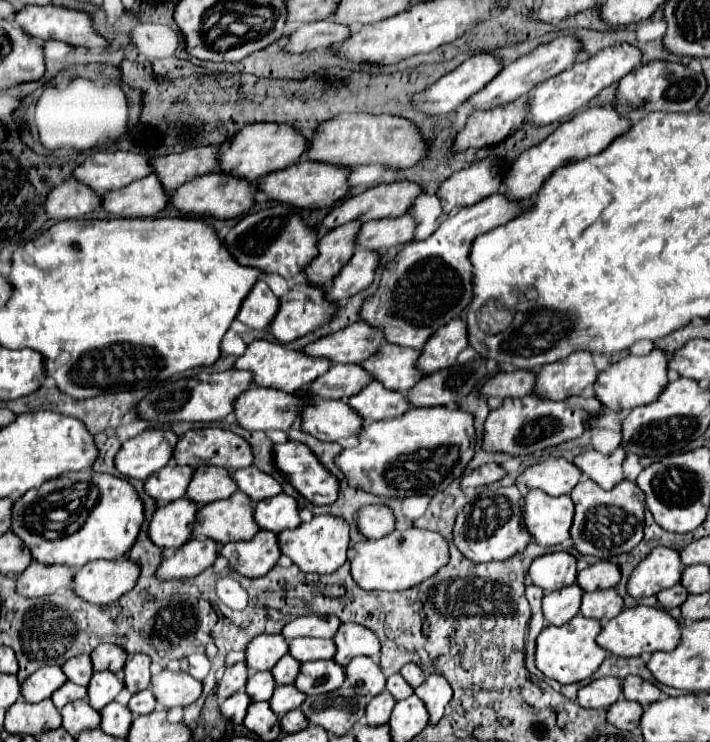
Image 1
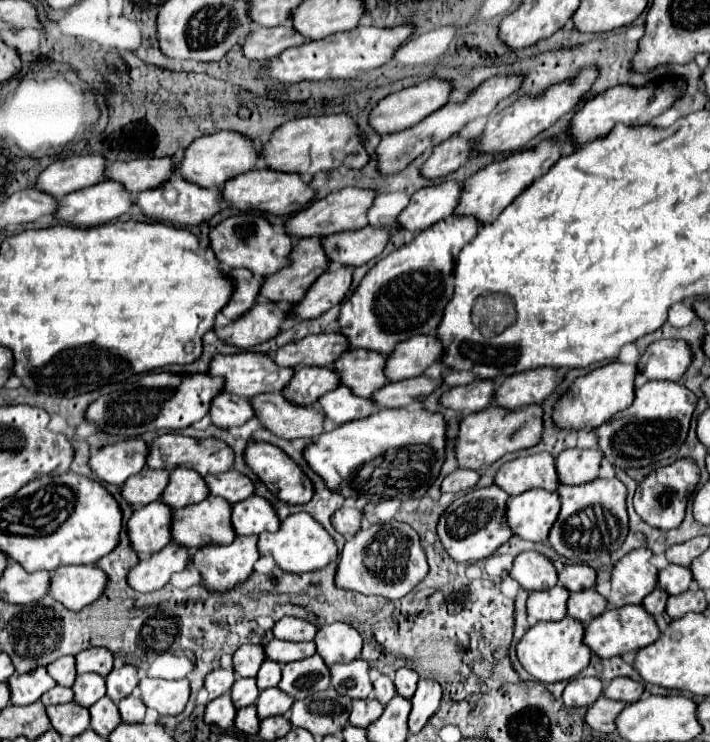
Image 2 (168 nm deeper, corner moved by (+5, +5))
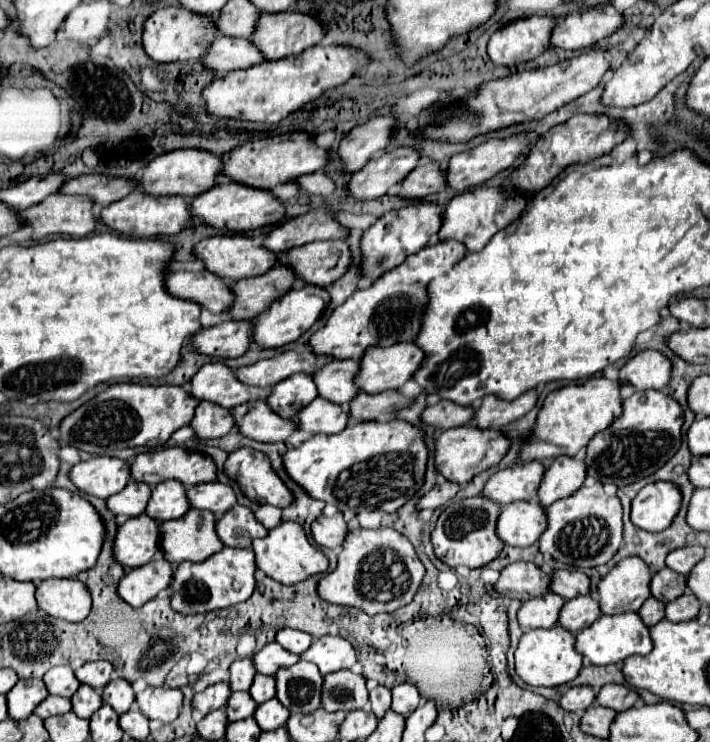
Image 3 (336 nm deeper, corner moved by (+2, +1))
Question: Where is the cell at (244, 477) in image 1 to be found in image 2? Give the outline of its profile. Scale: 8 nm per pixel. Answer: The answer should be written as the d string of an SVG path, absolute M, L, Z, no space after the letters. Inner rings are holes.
M229 469L227 473L217 473L211 477L205 477L205 483L207 483L211 495L223 497L231 505L255 495L255 483L245 473L239 473L235 469Z

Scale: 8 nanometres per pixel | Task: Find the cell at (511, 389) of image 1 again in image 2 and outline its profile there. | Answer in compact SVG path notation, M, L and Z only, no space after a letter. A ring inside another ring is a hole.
M477 379L469 385L455 387L447 393L443 393L441 403L449 409L461 411L461 413L475 413L491 405L491 393L495 393L495 381L483 381Z

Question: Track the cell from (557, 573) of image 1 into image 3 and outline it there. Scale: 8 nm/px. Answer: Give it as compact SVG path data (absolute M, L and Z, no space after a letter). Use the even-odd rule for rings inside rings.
M510 563L500 571L500 579L494 589L500 595L508 595L518 601L542 597L548 591L550 577L542 573L534 563Z

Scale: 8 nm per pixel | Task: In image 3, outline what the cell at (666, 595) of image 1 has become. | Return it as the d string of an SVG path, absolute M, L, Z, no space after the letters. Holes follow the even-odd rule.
M650 597L650 599L646 599L646 603L640 607L638 615L642 617L642 621L644 621L646 627L652 627L652 625L656 625L660 619L664 619L664 607L666 607L666 605L664 605L662 601Z

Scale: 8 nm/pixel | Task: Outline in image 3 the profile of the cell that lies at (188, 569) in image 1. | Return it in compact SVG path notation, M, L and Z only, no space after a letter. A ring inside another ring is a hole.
M158 553L146 565L132 569L122 577L118 583L118 597L122 597L122 601L132 607L142 607L152 597L156 597L158 591L170 585L172 573L172 565Z

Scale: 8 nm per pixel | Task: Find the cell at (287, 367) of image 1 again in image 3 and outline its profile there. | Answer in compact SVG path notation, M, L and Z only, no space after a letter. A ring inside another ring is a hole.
M208 363L208 365L202 365L198 369L198 373L190 379L190 389L188 393L198 399L198 401L210 401L210 403L216 403L216 405L224 405L226 409L232 409L244 401L254 401L254 399L264 399L270 395L270 387L248 387L248 385L242 385L236 377L234 377L234 371L228 369L226 365L222 363Z

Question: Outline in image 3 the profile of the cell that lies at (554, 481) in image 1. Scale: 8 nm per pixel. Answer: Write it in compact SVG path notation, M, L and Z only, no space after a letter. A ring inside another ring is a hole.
M538 461L512 465L494 473L486 481L480 495L490 501L496 501L498 505L508 505L514 501L538 501L538 485L542 481L544 471L546 467Z

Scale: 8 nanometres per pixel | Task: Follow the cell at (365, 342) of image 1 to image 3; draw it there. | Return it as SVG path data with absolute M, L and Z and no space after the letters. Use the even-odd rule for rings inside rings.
M308 347L302 349L290 349L282 351L270 359L262 359L254 365L240 367L234 371L238 381L252 387L274 387L282 379L294 375L294 373L310 373L314 367L322 367L330 357L318 357Z

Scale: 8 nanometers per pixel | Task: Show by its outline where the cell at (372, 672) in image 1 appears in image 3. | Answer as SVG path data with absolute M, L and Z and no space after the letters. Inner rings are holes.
M340 669L328 673L322 685L322 709L326 711L352 711L362 709L368 703L366 679L352 673L350 669Z

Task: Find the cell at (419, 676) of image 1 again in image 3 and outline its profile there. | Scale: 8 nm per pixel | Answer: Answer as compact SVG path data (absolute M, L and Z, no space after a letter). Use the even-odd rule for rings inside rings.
M402 683L402 685L396 685L392 689L392 707L390 709L394 713L408 717L418 705L420 705L420 695L418 695L418 689L414 685Z

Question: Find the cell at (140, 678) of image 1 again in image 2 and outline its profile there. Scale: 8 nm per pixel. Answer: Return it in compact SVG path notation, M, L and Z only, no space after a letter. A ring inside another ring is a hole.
M125 663L121 669L113 669L107 675L107 697L111 697L115 703L123 697L129 697L133 689L137 687L137 667L131 663Z

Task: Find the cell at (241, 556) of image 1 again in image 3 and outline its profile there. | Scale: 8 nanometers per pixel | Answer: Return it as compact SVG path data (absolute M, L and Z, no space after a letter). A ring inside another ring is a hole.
M224 547L202 563L180 563L170 583L170 605L176 613L194 615L204 611L216 611L246 601L254 591L254 553L252 549Z

